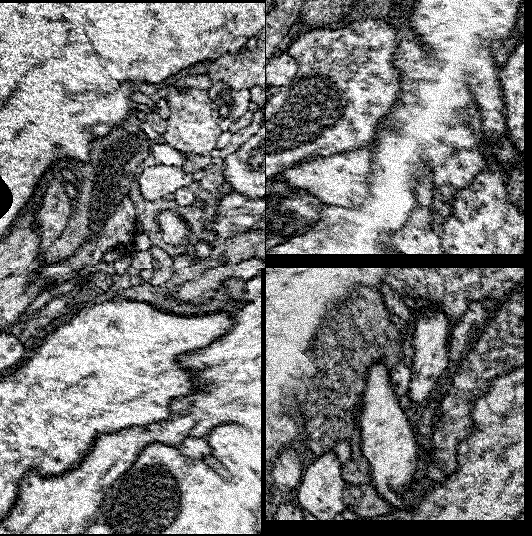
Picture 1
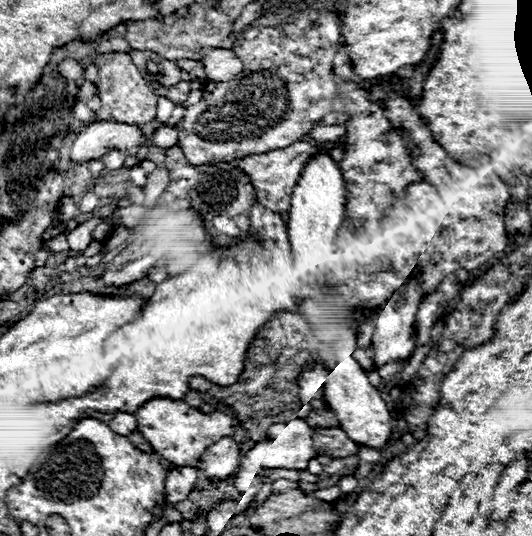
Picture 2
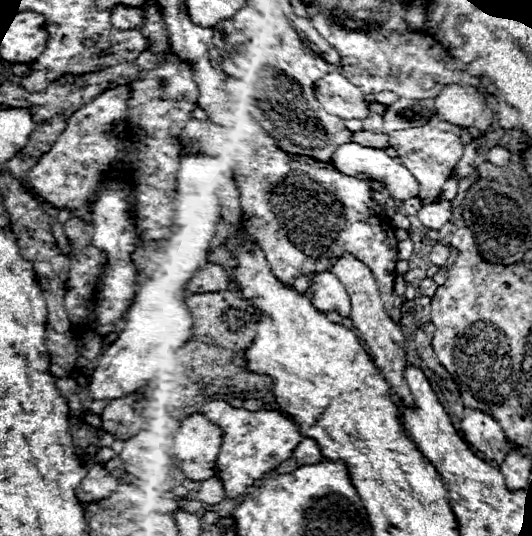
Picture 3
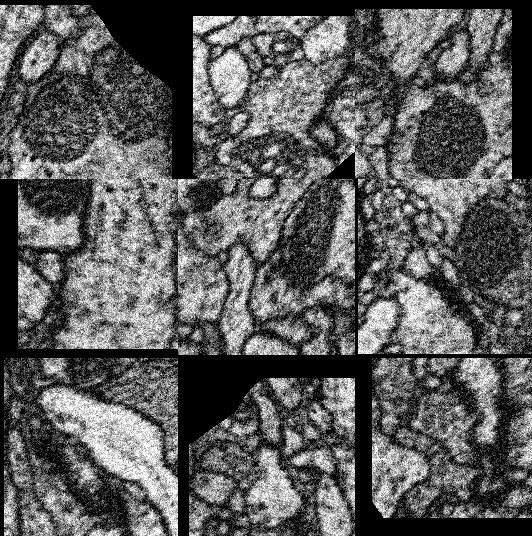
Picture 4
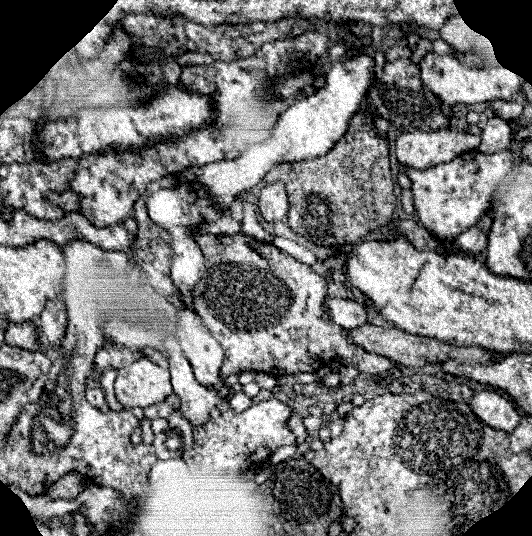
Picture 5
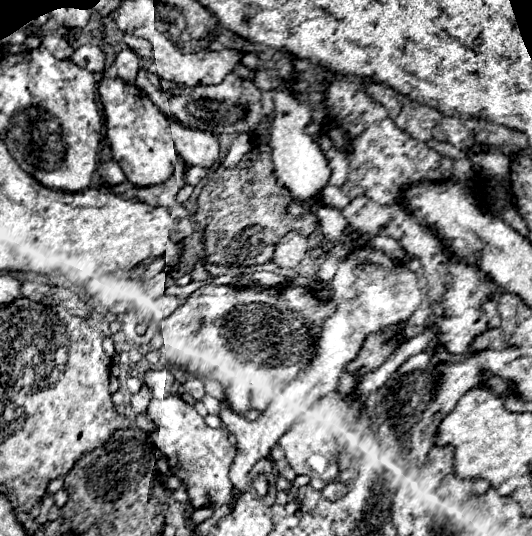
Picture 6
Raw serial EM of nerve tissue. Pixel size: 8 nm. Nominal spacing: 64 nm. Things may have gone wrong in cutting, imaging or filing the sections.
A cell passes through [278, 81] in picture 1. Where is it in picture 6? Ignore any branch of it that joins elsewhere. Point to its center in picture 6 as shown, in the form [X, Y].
[311, 449]

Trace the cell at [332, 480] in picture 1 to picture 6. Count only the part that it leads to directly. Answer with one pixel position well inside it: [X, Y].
[141, 16]

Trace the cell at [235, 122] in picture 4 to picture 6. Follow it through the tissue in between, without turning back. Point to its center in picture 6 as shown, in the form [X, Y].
[332, 491]

